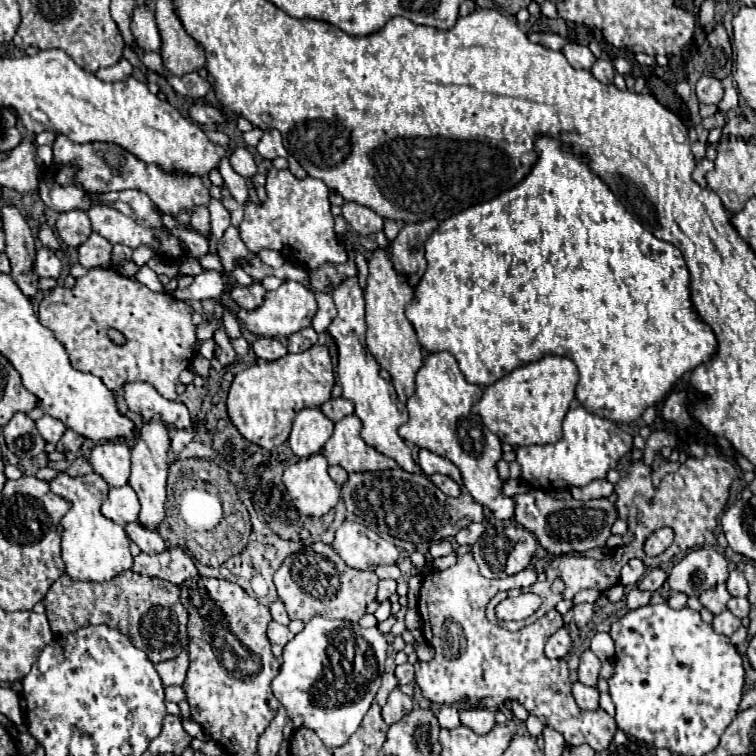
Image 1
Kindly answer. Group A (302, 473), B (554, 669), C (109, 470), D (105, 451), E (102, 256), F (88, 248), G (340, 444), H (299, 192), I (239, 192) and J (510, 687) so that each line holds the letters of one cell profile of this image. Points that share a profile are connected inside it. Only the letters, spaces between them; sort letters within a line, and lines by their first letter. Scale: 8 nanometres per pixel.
A
B J
C D
E F
G
H
I

